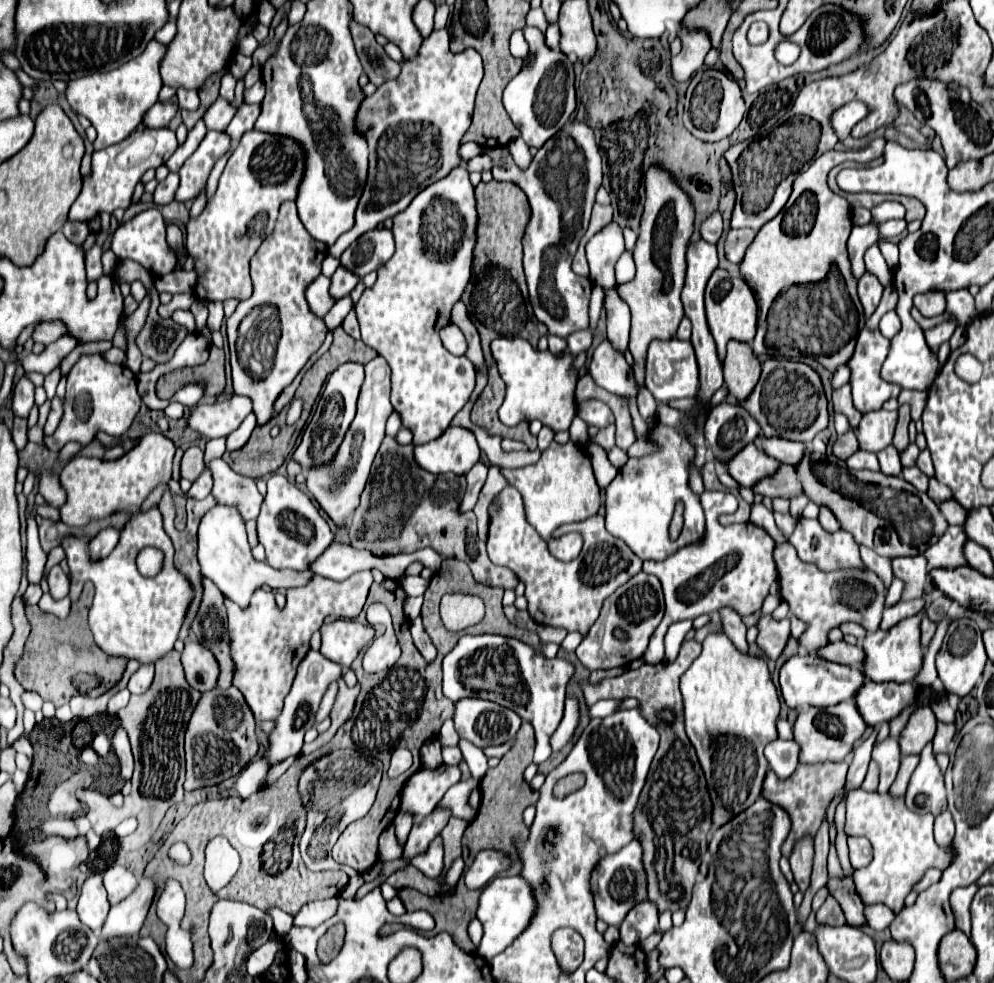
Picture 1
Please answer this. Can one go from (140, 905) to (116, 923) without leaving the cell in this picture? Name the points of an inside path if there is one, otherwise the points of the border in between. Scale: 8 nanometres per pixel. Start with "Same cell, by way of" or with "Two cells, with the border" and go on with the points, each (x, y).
Same cell, by way of (127, 909)

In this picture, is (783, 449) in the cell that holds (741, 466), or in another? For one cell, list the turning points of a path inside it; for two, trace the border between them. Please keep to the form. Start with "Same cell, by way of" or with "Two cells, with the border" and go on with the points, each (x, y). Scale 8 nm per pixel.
Two cells, with the border (759, 442), (760, 449), (763, 449), (769, 456), (779, 459), (782, 462), (782, 464)

